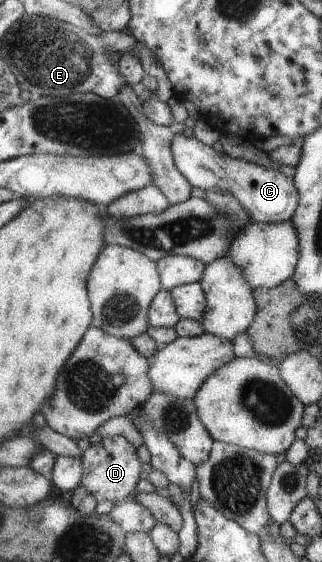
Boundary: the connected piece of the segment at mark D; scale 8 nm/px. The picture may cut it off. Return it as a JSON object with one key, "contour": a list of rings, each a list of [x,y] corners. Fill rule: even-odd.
{"contour":[[[106,436],[92,444],[82,455],[83,478],[81,482],[95,499],[121,503],[132,492],[140,480],[141,462],[137,460],[136,448],[123,436]]]}

